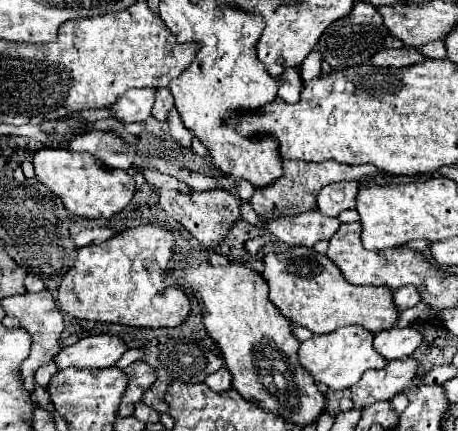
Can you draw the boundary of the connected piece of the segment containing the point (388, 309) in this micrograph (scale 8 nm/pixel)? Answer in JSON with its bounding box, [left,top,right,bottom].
[263,248,399,334]

